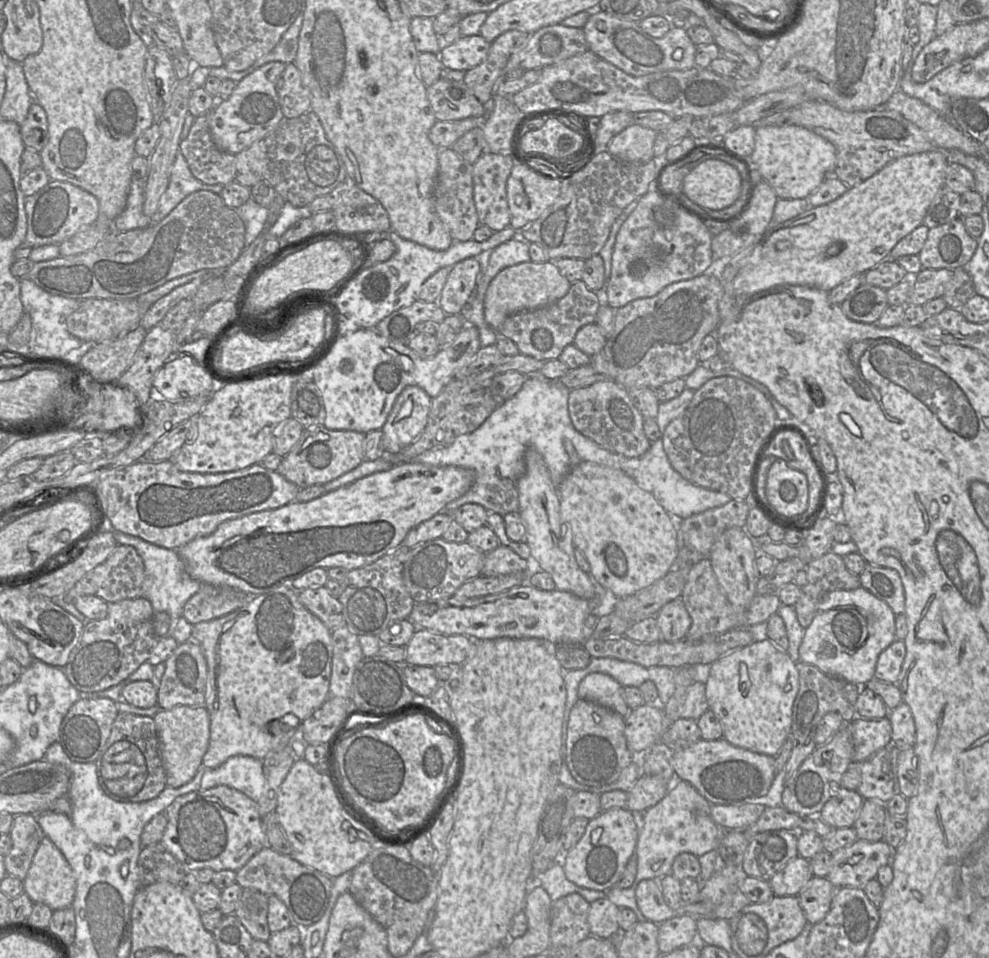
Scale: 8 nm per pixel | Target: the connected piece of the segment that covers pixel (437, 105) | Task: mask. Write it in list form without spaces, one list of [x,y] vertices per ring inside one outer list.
[[[444,77],[426,89],[438,121],[457,121],[470,117],[485,119],[487,106],[482,104],[463,81]]]

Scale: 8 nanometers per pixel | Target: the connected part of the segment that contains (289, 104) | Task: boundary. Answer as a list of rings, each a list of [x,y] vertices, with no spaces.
[[[287,64],[276,85],[285,118],[296,118],[311,110],[311,98],[303,86],[301,73],[293,64]]]

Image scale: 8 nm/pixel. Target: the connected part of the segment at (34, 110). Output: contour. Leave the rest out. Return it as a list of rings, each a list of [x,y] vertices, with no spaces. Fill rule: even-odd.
[[[33,102],[24,122],[20,125],[20,134],[25,148],[40,152],[48,142],[48,120],[44,108]]]

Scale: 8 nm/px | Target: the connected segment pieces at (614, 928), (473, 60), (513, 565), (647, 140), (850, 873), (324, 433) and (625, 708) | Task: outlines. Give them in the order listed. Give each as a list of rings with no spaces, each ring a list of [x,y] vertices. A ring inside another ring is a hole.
[[[607,898],[590,903],[588,924],[592,936],[610,938],[620,932],[618,923],[619,907]]]
[[[480,34],[461,36],[438,56],[446,69],[467,71],[486,60],[490,46]]]
[[[499,545],[485,555],[481,576],[499,576],[521,572],[528,577],[528,561],[510,547]]]
[[[631,124],[615,135],[606,147],[614,157],[633,163],[645,163],[654,158],[653,147],[658,132]]]
[[[857,839],[831,854],[831,869],[826,878],[836,888],[862,888],[882,866],[890,864],[894,849],[884,840]]]
[[[323,425],[304,429],[290,452],[282,457],[276,470],[300,489],[324,485],[360,465],[364,459],[366,433],[348,430],[330,430]]]
[[[590,673],[579,684],[579,698],[611,709],[623,718],[630,715],[631,709],[624,700],[624,687],[614,678],[604,673]]]

